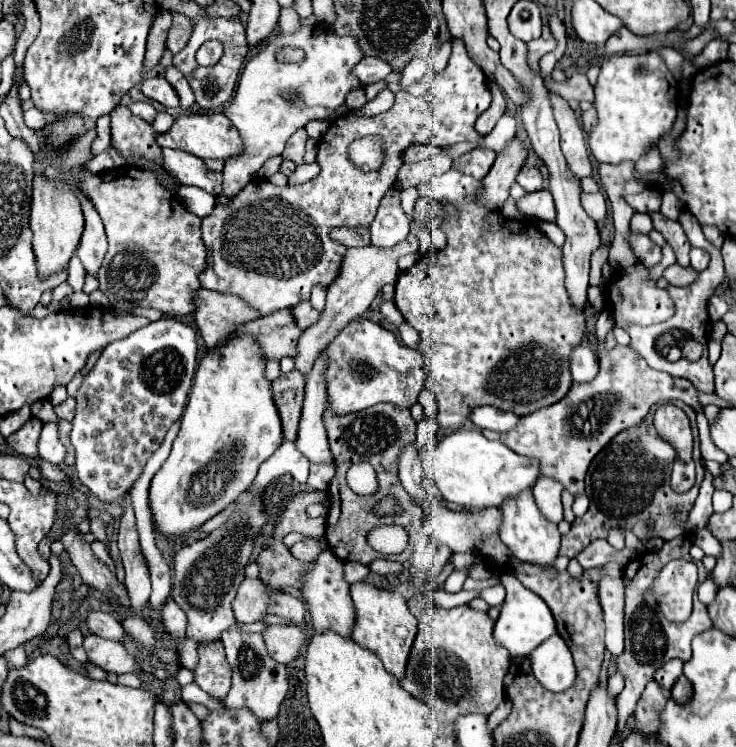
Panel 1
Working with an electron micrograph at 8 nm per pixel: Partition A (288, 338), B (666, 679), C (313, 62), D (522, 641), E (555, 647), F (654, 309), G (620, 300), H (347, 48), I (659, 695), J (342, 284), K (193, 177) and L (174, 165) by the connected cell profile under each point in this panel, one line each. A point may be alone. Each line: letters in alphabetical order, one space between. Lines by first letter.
A
B
C H
D
E
F G
I
J
K L

